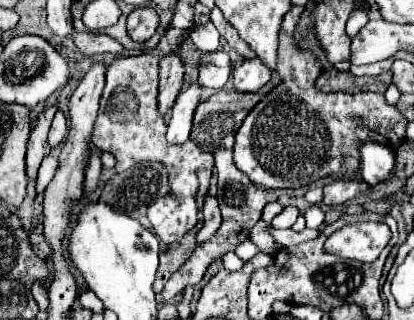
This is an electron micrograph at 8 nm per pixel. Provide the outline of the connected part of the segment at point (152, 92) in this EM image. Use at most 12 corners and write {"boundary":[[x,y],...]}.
{"boundary":[[116,58],[94,124],[116,170],[158,160],[170,195],[147,217],[164,244],[197,224],[198,168],[214,156],[168,144],[158,58]]}

